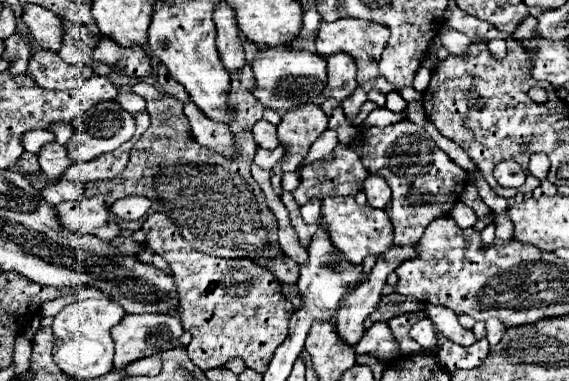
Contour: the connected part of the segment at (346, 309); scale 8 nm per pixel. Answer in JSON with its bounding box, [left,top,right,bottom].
[336,244,418,346]

